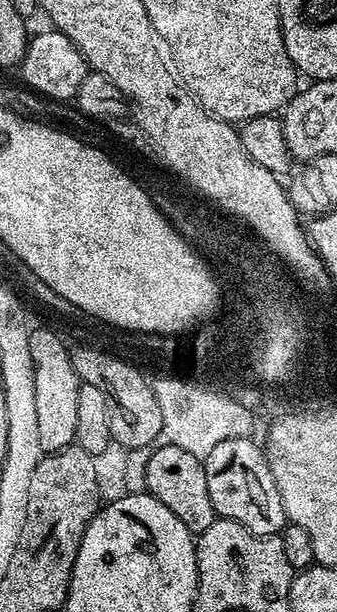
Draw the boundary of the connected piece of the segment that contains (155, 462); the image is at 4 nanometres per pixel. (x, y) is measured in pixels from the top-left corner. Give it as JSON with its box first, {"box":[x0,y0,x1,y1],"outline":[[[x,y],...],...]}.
{"box":[144,443,218,535],"outline":[[[161,443],[149,453],[145,464],[144,492],[159,499],[159,503],[163,503],[163,507],[167,507],[167,511],[171,511],[171,515],[175,515],[175,519],[179,519],[179,523],[183,523],[191,534],[200,535],[211,527],[213,521],[218,520],[215,507],[211,507],[202,458],[191,455],[191,451],[183,451],[183,447]]]}

